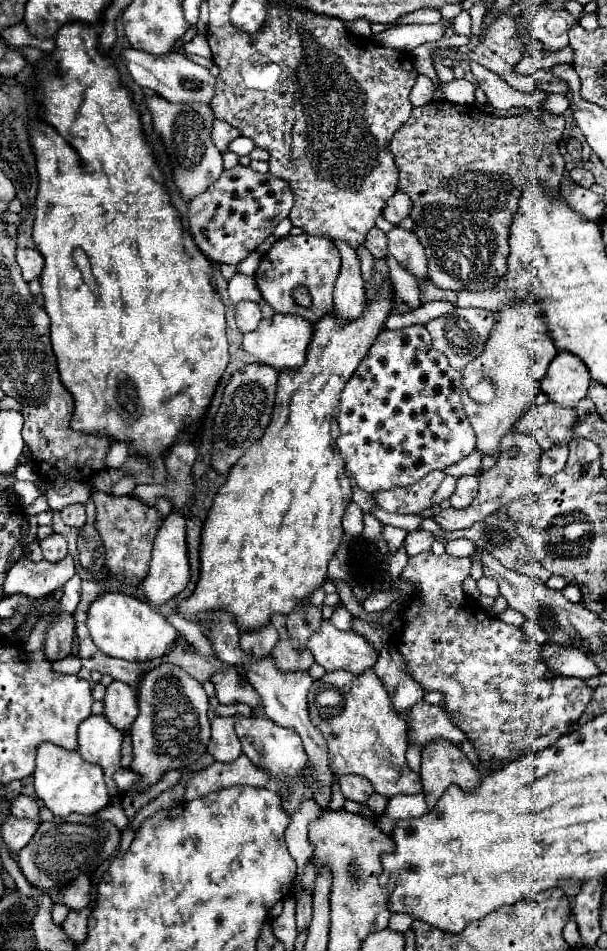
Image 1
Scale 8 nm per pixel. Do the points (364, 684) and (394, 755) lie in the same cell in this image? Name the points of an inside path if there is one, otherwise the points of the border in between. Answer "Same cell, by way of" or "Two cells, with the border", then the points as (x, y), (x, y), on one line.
Same cell, by way of (361, 706), (377, 721), (395, 754)

